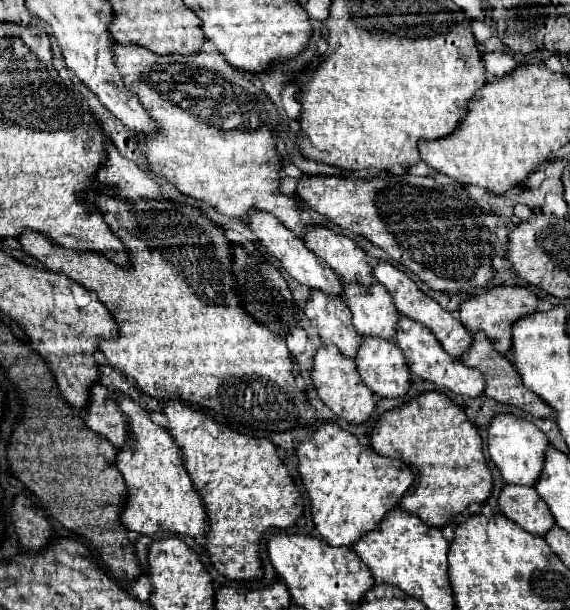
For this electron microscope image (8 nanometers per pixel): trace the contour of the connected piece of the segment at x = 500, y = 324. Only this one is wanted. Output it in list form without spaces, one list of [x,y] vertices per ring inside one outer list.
[[[499,285],[499,287],[487,287],[481,289],[475,297],[465,299],[459,305],[459,319],[461,323],[469,329],[469,331],[485,331],[485,335],[493,341],[495,349],[499,353],[507,353],[507,349],[511,349],[511,325],[519,319],[525,317],[527,313],[537,311],[537,295],[531,293],[527,287],[521,285]]]

